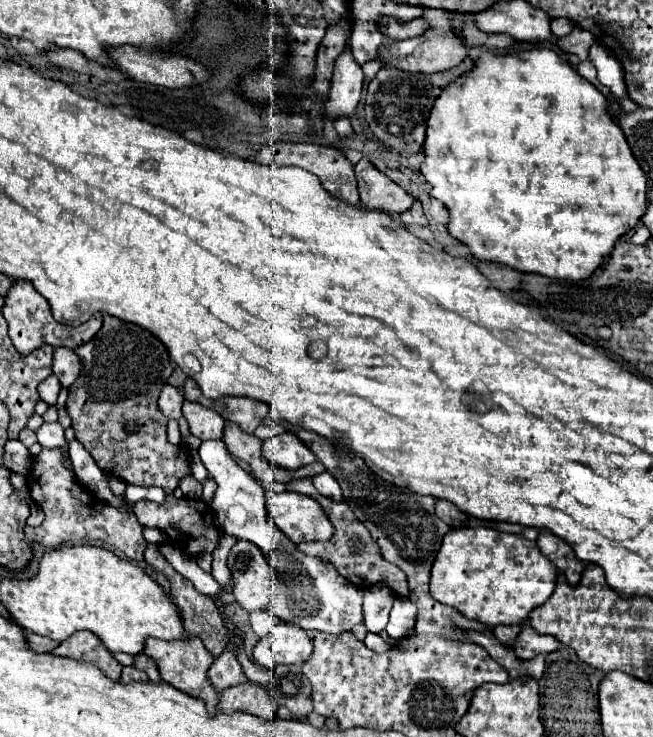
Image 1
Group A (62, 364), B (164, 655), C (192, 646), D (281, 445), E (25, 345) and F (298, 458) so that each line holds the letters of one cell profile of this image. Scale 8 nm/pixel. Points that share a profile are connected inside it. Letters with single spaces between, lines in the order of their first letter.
A
B C
D F
E

